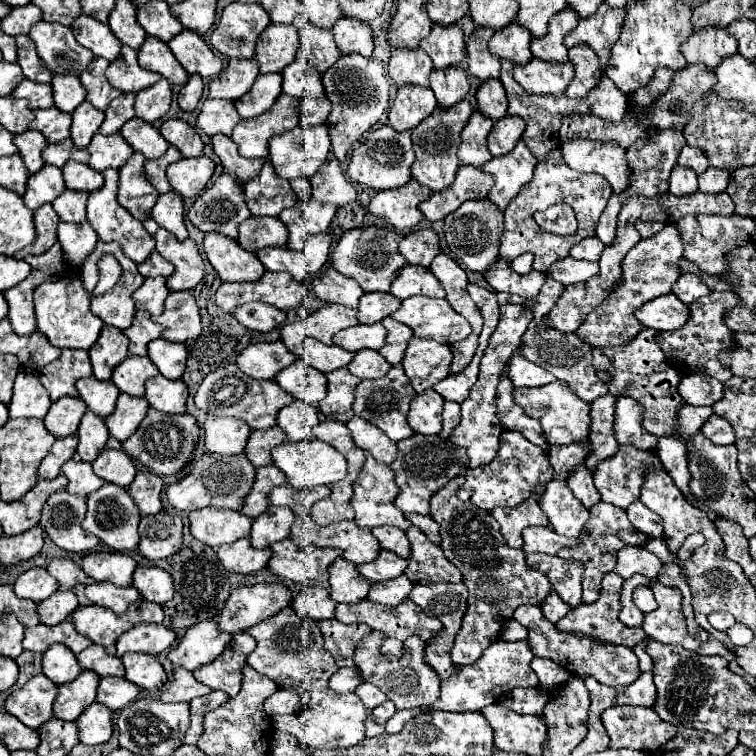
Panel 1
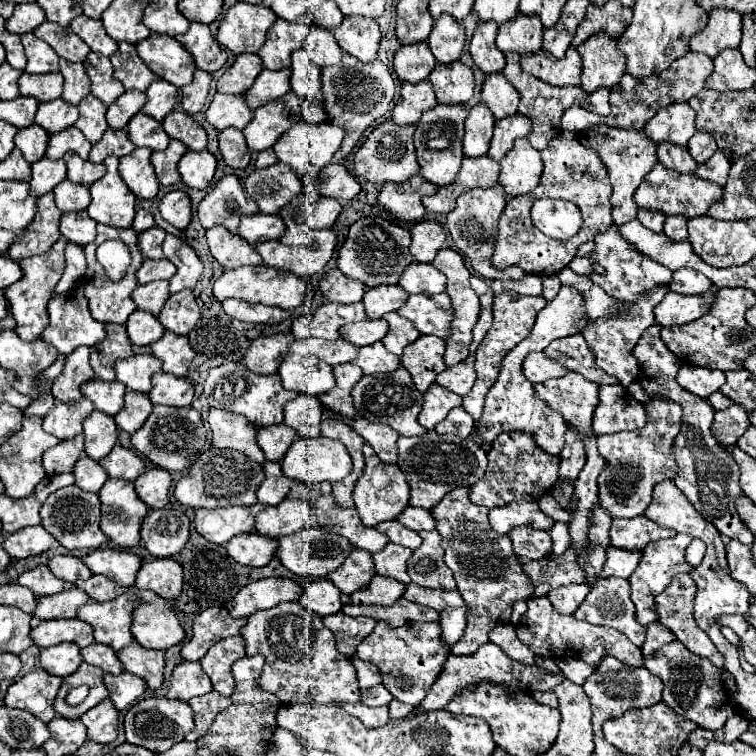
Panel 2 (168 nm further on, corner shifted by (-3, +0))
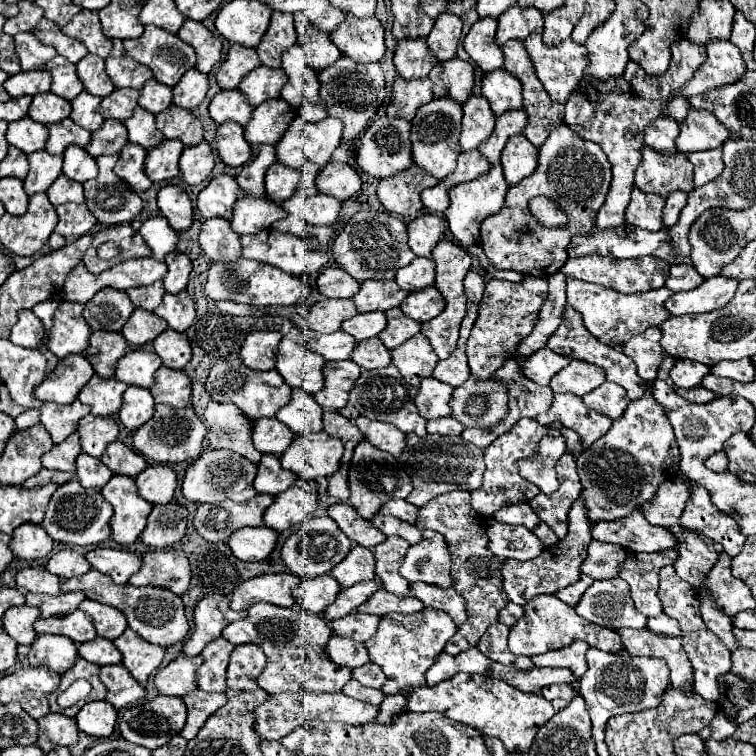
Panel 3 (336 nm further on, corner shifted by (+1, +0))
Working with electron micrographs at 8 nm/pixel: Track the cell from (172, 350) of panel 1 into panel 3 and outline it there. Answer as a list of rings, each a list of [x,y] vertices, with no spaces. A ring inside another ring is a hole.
[[[165,329],[155,341],[153,341],[155,353],[163,359],[163,365],[171,369],[183,369],[191,359],[191,343],[185,333]]]

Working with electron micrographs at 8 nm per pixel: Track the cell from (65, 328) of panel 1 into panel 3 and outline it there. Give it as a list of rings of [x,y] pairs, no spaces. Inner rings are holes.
[[[63,301],[53,315],[53,327],[47,341],[47,349],[59,359],[73,353],[83,353],[87,349],[91,329],[81,317],[81,311],[81,303],[71,305],[69,301]]]

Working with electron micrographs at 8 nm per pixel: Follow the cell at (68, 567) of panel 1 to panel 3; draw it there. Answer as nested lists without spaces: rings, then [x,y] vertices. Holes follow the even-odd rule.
[[[63,549],[63,551],[57,551],[53,553],[45,567],[57,575],[57,577],[63,577],[63,579],[69,579],[69,577],[75,577],[75,575],[85,575],[91,565],[89,561],[85,559],[85,555],[81,555],[79,551],[73,551],[73,549]]]

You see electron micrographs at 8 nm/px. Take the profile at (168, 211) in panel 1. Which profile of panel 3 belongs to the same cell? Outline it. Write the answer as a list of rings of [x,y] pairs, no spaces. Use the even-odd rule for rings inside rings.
[[[161,187],[157,193],[157,207],[175,231],[187,231],[193,225],[193,205],[183,187]]]

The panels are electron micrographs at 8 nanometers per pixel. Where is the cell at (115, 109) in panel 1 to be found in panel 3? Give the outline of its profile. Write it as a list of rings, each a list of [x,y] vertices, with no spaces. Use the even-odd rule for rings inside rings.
[[[115,89],[111,95],[101,101],[101,115],[105,119],[125,121],[137,107],[139,91],[137,89]]]

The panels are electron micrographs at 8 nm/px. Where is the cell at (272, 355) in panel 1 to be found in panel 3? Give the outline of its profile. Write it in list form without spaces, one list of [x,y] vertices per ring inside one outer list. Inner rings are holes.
[[[253,331],[245,337],[241,347],[243,363],[253,371],[271,371],[277,359],[277,347],[281,341],[279,331]]]

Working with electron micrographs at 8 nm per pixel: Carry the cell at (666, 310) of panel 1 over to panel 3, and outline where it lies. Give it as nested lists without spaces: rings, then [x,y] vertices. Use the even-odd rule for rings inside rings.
[[[711,277],[705,279],[703,285],[699,285],[693,291],[681,291],[675,293],[667,303],[667,311],[671,315],[687,315],[687,313],[705,313],[723,309],[735,295],[739,281],[733,277]]]

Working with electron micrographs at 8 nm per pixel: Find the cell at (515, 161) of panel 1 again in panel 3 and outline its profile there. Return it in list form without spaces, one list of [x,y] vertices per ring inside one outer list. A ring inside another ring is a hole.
[[[523,133],[513,135],[501,153],[501,165],[507,183],[515,185],[523,177],[529,177],[537,167],[537,157],[539,149]]]

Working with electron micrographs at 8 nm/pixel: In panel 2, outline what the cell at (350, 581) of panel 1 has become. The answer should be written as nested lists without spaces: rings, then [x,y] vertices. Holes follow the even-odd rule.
[[[353,549],[351,555],[343,561],[343,565],[329,575],[329,579],[335,583],[335,587],[341,589],[343,595],[351,595],[355,591],[365,589],[373,579],[373,575],[375,567],[371,555],[367,551]]]

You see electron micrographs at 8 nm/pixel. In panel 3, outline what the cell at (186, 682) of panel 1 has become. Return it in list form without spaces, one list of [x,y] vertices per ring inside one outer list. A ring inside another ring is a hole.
[[[179,655],[177,659],[173,659],[167,667],[163,667],[157,675],[155,675],[155,687],[159,689],[159,693],[163,695],[187,695],[191,691],[195,691],[195,675],[197,669],[203,665],[203,657],[187,657],[187,655]]]

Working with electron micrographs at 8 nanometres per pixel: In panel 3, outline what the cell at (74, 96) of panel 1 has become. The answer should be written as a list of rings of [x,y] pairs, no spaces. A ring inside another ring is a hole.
[[[55,55],[51,61],[47,61],[45,69],[53,75],[51,93],[55,93],[67,101],[73,101],[73,97],[83,91],[83,83],[77,77],[75,65],[71,61],[67,61],[65,57]]]

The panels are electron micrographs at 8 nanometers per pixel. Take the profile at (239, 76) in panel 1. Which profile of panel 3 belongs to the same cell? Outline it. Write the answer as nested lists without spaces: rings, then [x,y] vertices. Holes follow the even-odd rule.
[[[231,45],[227,59],[221,63],[217,71],[217,83],[221,89],[237,89],[241,79],[259,65],[261,61],[255,49],[249,49],[243,45]]]

